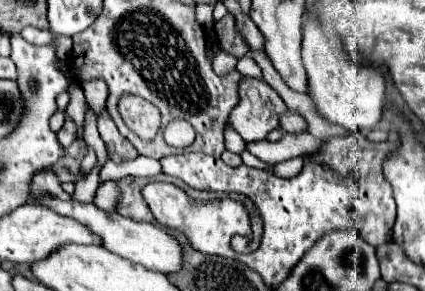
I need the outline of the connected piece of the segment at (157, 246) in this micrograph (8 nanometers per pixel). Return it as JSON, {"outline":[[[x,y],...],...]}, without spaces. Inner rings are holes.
{"outline":[[[32,193],[28,195],[28,203],[32,205],[42,205],[42,207],[48,207],[64,217],[72,217],[76,221],[80,221],[84,227],[92,229],[94,235],[98,235],[102,239],[102,245],[106,249],[110,249],[112,253],[132,261],[132,263],[138,263],[138,265],[144,265],[146,269],[152,269],[152,271],[160,271],[160,273],[174,273],[176,269],[180,269],[182,265],[182,249],[180,249],[180,243],[168,235],[162,227],[156,227],[152,223],[136,223],[128,217],[122,217],[120,213],[108,213],[104,209],[98,209],[94,203],[78,203],[74,199],[68,199],[68,201],[62,201],[54,195],[48,195],[48,193],[42,193],[38,197],[32,197]]]}

